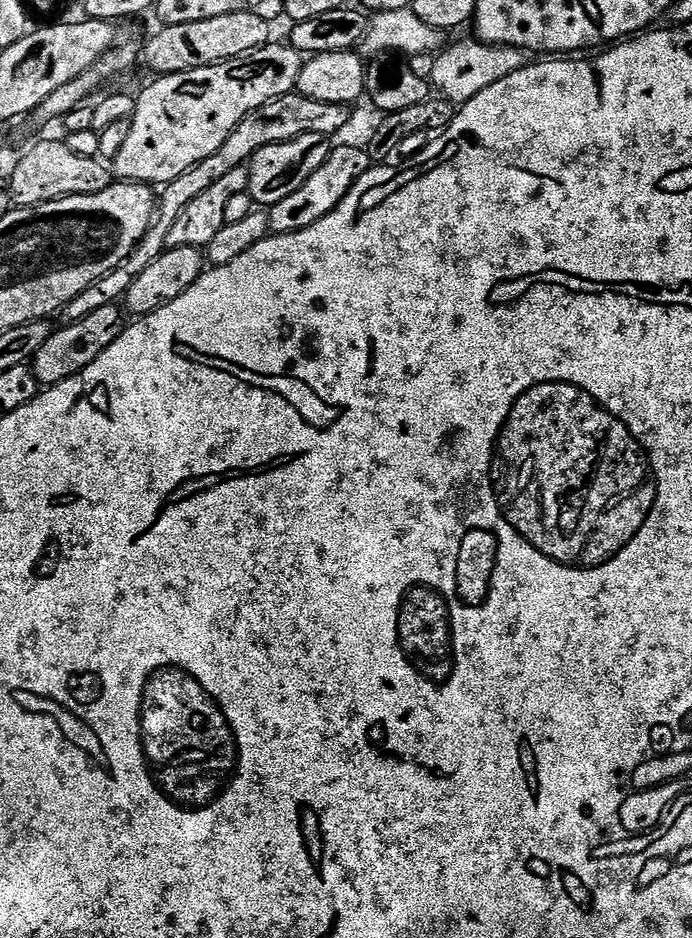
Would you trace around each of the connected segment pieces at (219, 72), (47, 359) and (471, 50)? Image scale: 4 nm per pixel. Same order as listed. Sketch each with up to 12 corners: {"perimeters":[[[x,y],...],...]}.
{"perimeters":[[[273,42],[136,96],[110,168],[163,186],[246,118],[297,91],[305,57]],[[115,303],[57,327],[30,361],[51,386],[86,370],[124,333]],[[475,38],[436,56],[430,84],[453,106],[524,67],[519,48]]]}

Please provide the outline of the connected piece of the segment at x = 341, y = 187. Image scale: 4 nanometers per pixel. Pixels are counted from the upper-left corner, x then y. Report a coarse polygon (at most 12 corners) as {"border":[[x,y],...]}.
{"border":[[337,143],[290,198],[267,209],[269,229],[314,226],[373,164],[367,147]]}

